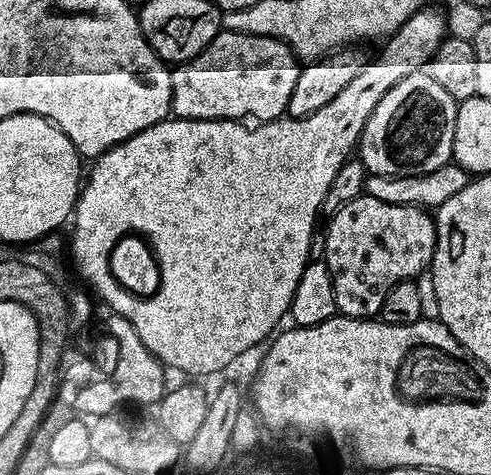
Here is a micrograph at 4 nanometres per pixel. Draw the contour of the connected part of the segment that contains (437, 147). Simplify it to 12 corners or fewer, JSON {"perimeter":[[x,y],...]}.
{"perimeter":[[400,79],[358,141],[367,174],[451,164],[459,102]]}

